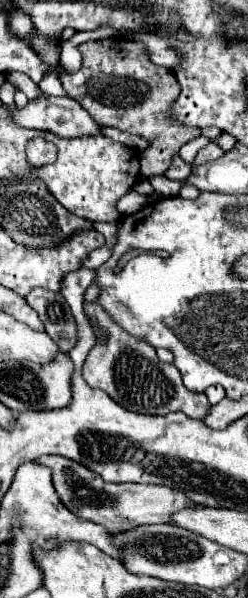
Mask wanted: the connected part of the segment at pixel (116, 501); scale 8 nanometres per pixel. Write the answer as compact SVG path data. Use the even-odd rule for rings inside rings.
M41 456L37 460L43 466L49 466L53 472L53 486L61 498L61 502L79 518L91 520L95 524L105 526L111 532L125 532L133 530L143 524L173 524L173 514L183 508L195 506L183 492L177 492L169 486L155 486L155 484L109 484L103 482L85 466L63 458L63 456Z

